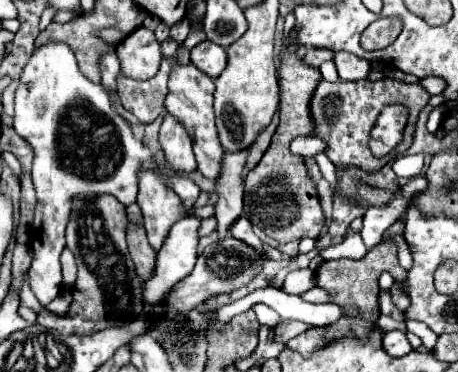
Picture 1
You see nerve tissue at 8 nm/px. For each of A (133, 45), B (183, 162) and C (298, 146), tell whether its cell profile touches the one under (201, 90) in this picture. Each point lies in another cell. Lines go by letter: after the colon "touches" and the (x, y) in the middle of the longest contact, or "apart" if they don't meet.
A: touches (161, 50)
B: touches (189, 136)
C: apart

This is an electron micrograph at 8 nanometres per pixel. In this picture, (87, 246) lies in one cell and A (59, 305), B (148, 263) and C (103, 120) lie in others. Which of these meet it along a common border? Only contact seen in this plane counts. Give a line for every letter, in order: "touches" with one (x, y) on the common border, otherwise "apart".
A: touches (58, 314)
B: touches (130, 256)
C: touches (87, 197)

